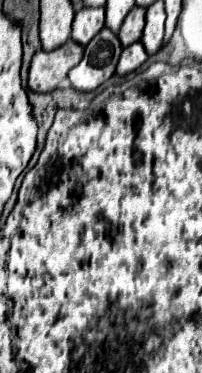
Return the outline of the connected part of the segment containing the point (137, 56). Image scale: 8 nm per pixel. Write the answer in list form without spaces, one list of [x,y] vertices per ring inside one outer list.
[[[132,43],[130,47],[124,47],[118,67],[116,67],[116,75],[124,77],[124,75],[136,71],[146,59],[148,59],[148,53],[144,51],[144,47],[140,43]]]

